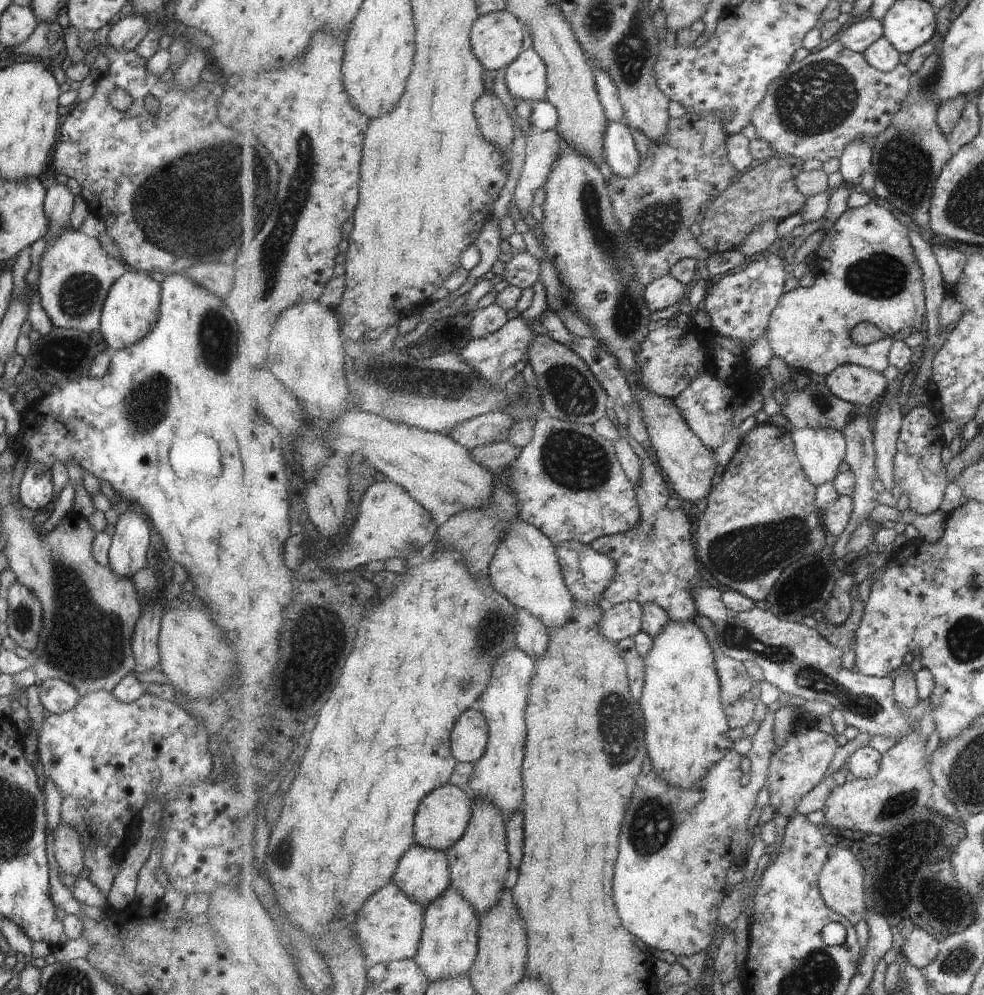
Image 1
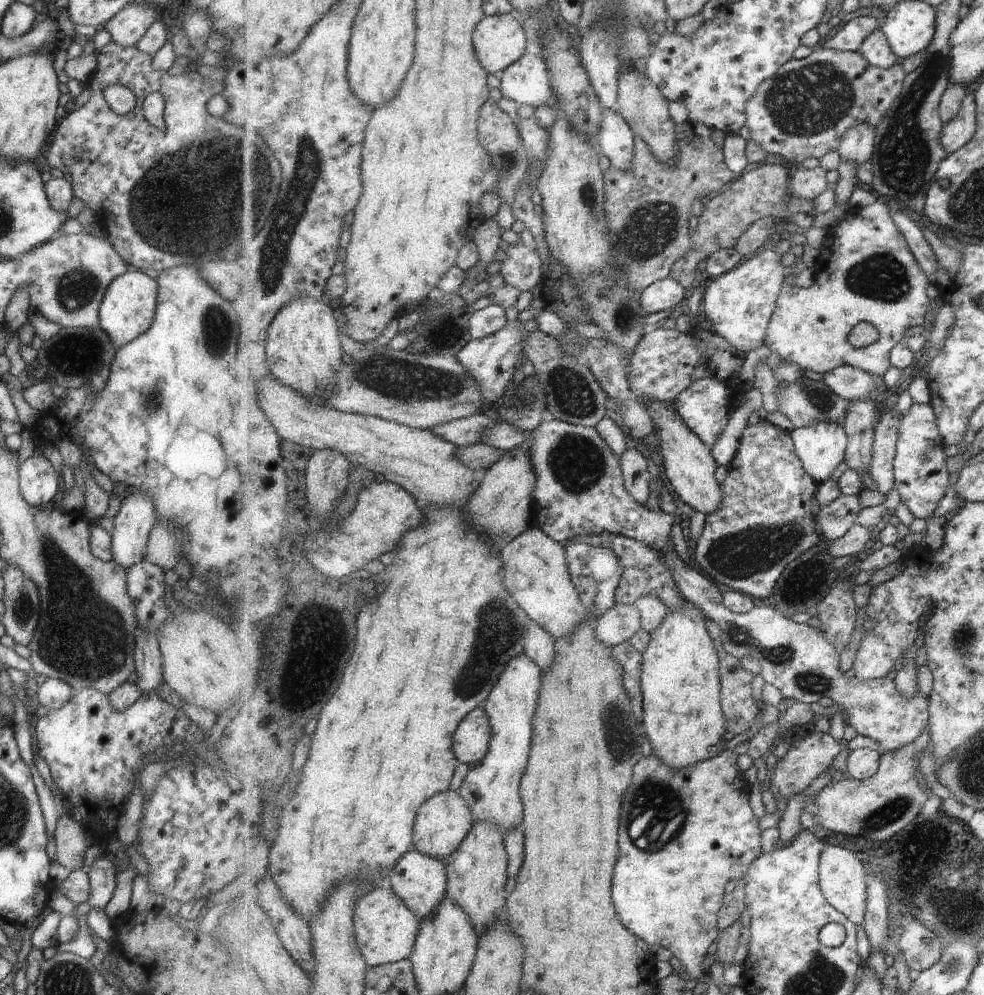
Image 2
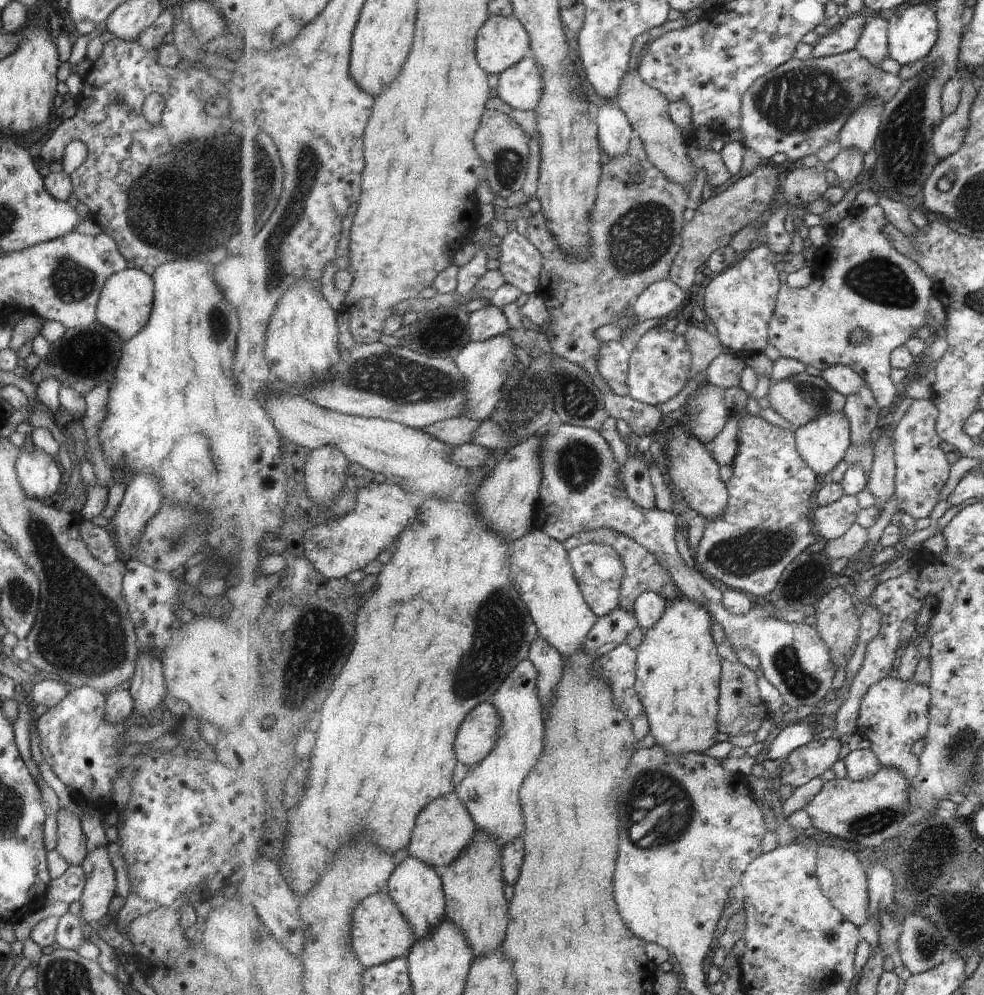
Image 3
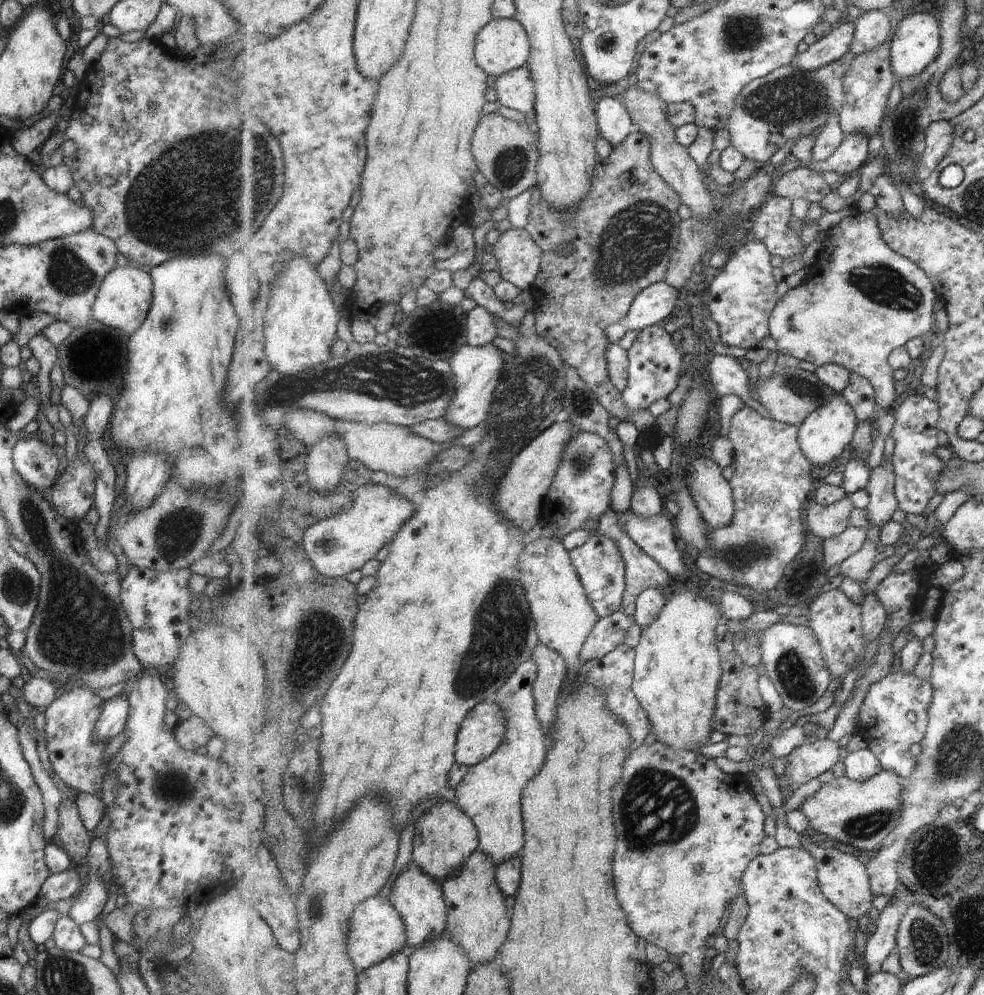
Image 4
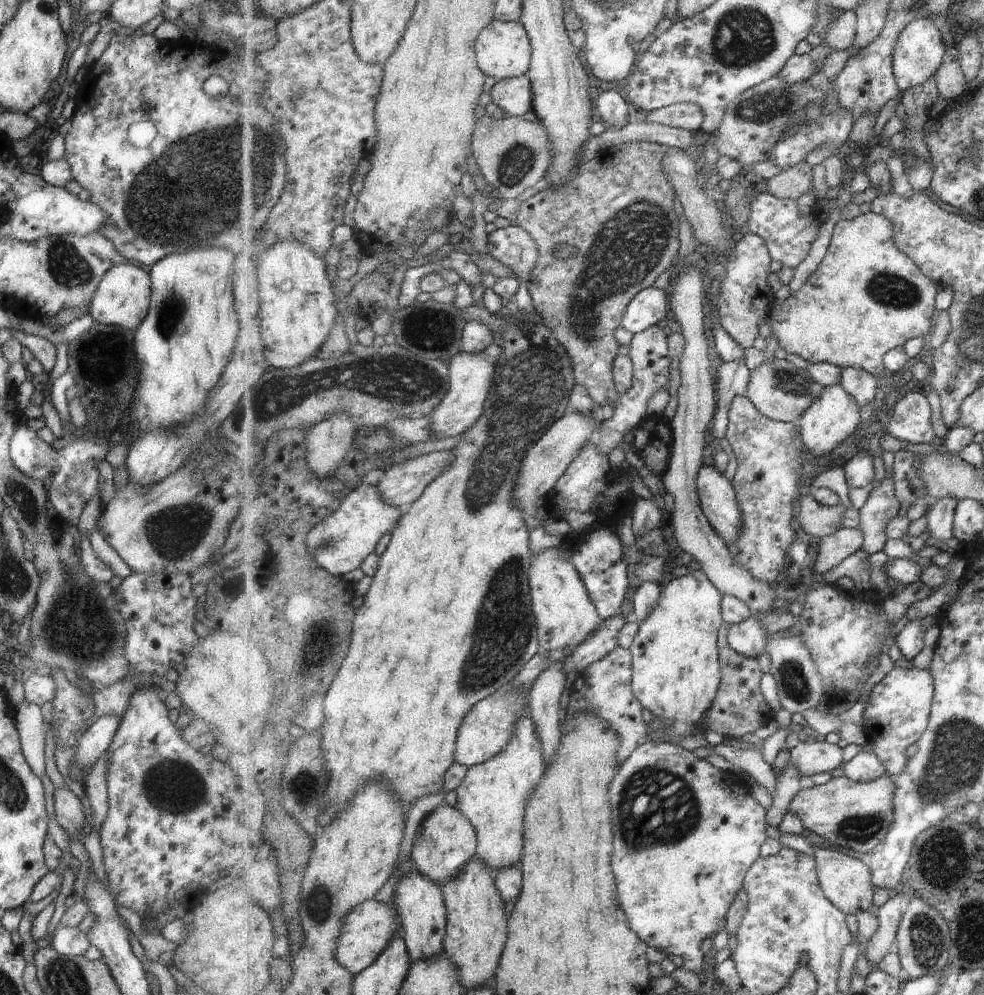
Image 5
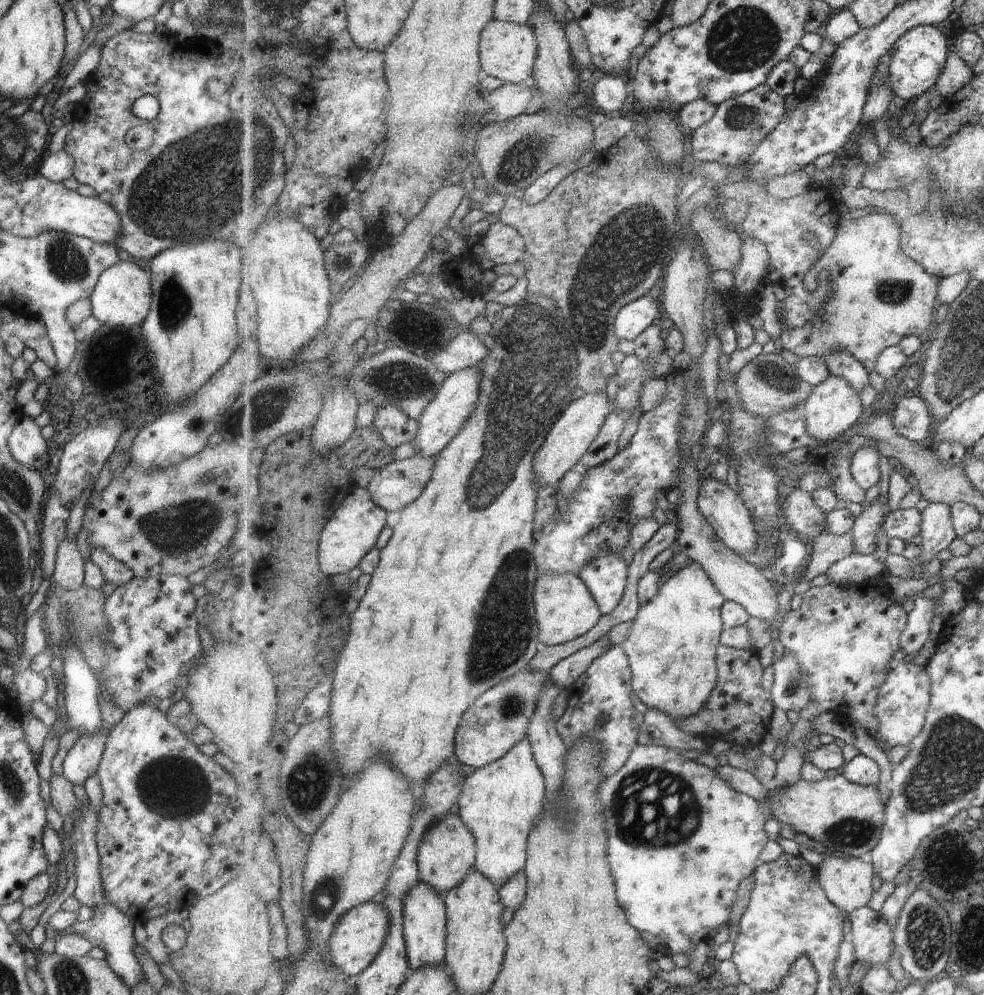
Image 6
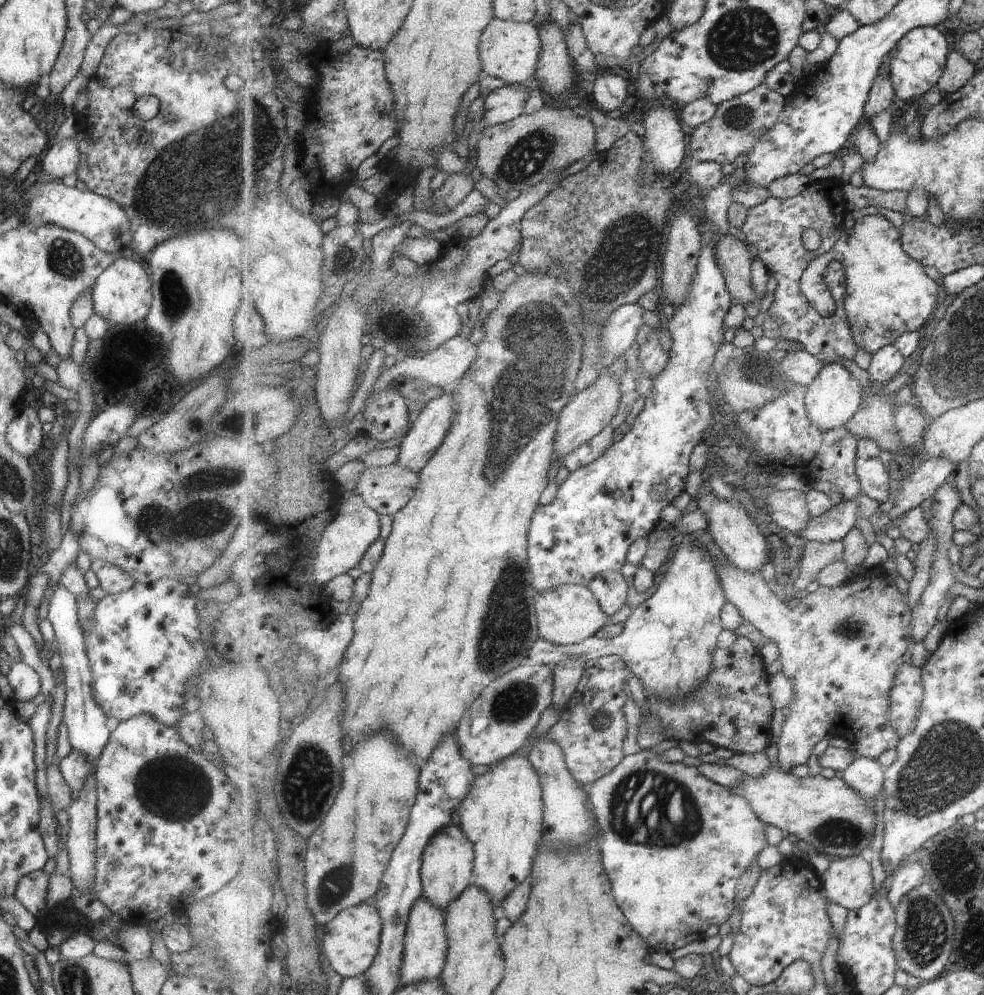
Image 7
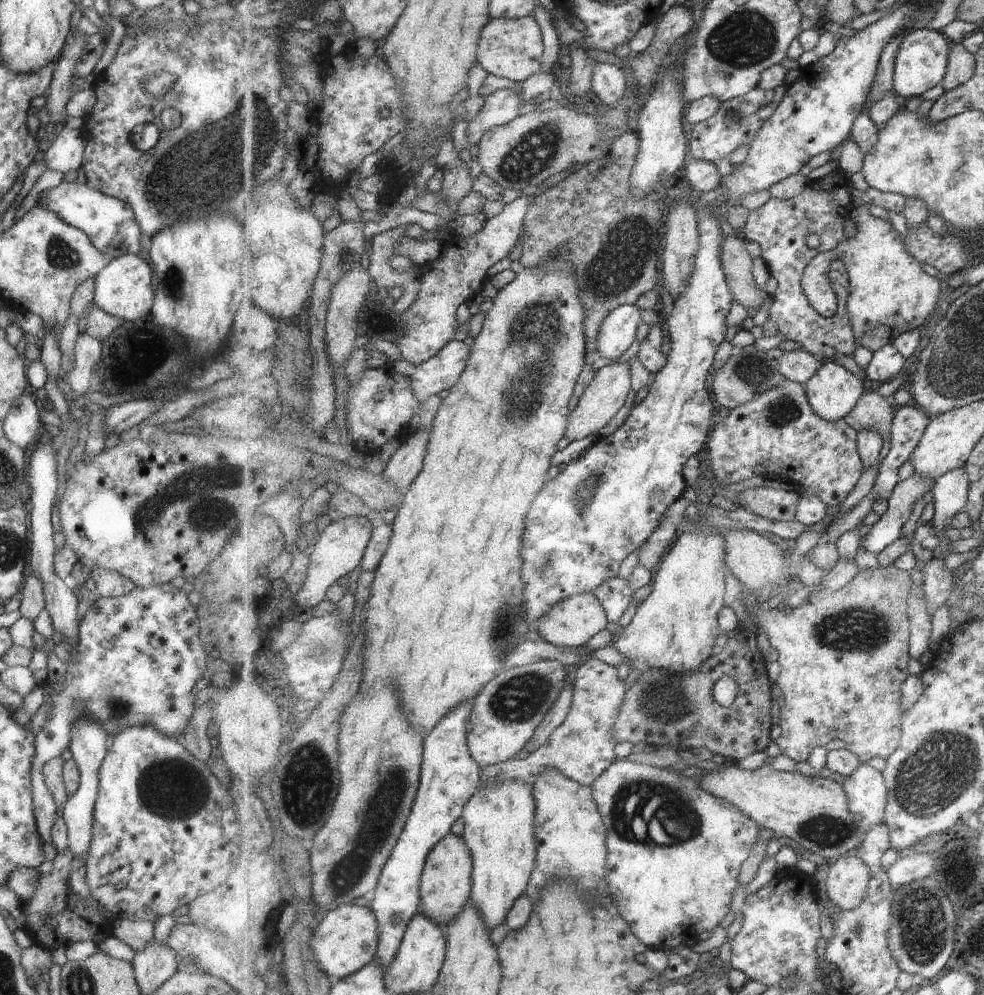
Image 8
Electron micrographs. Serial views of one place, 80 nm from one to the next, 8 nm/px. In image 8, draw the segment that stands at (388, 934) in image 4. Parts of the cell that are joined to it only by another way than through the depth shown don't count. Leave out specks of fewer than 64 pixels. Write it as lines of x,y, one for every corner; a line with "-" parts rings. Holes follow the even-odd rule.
344,905
325,914
309,940
313,960
327,976
339,979
352,976
371,964
376,958
379,944
379,929
373,910
367,907

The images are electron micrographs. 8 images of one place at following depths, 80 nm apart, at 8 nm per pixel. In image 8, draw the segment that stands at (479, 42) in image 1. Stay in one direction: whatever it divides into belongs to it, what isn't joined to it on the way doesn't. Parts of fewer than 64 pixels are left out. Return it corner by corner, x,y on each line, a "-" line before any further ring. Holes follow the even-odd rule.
530,15
521,19
491,19
481,32
477,58
489,75
506,78
517,84
529,80
537,72
542,72
543,52
541,28

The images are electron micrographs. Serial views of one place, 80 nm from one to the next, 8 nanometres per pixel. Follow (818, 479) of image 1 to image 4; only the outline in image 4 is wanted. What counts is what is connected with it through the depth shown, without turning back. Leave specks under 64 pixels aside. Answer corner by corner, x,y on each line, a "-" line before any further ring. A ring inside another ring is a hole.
836,394
836,397
824,407
812,412
808,419
800,427
800,445
805,456
817,466
827,466
835,462
845,448
851,444
853,434
857,430
858,420
856,412
853,410
846,398
842,394

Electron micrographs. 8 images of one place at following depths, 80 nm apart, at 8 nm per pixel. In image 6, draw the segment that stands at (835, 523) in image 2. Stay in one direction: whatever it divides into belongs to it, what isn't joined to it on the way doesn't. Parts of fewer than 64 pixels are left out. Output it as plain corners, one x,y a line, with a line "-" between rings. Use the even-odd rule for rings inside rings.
788,488
783,492
786,524
811,539
826,532
828,514
813,500
812,493
801,488

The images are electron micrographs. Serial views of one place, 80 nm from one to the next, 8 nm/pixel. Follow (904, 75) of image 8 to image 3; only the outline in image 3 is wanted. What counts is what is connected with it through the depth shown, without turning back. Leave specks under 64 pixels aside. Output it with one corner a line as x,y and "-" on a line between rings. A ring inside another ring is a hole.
925,4
909,5
888,18
889,52
900,66
925,58
939,38
935,9

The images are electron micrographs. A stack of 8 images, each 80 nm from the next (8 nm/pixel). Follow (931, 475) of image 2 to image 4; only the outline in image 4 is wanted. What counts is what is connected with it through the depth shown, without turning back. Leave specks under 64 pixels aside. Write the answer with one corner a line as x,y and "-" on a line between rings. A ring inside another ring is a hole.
919,391
912,394
902,403
897,403
892,412
895,423
891,430
894,440
893,452
890,457
895,470
895,498
898,509
905,514
919,514
923,516
929,508
931,498
938,493
937,483
946,469
946,463
935,454
939,446
937,442
938,420
940,410
937,402
930,400

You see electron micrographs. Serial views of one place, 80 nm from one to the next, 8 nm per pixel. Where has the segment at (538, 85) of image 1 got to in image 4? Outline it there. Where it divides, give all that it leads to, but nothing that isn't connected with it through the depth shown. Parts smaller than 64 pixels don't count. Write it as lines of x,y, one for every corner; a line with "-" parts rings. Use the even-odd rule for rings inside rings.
528,66
500,76
494,88
497,101
504,107
529,114
536,106
536,82

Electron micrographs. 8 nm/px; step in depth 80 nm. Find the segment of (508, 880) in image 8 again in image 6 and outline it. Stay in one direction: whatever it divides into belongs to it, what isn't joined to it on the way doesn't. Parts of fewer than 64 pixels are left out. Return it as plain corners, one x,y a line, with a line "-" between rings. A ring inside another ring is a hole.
527,736
503,758
475,769
463,783
458,814
476,836
475,868
489,877
498,890
527,864
527,842
546,798
546,782

